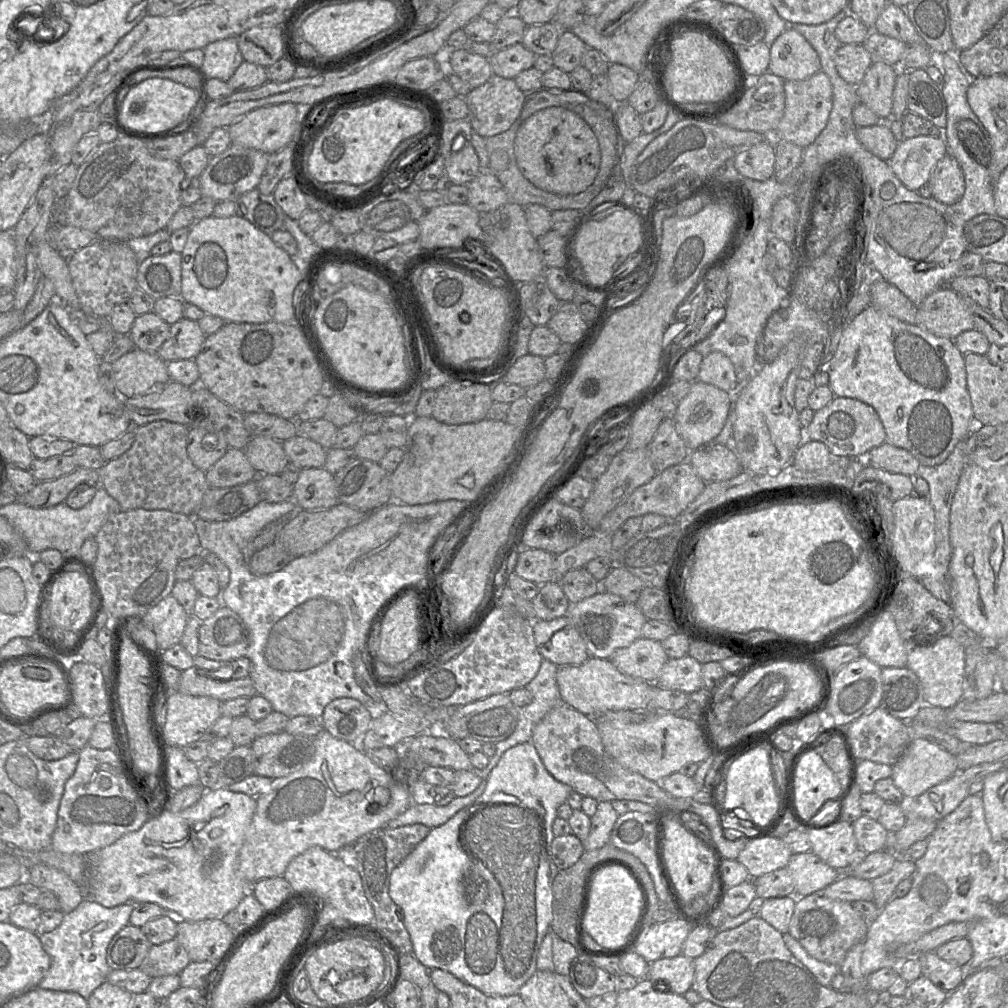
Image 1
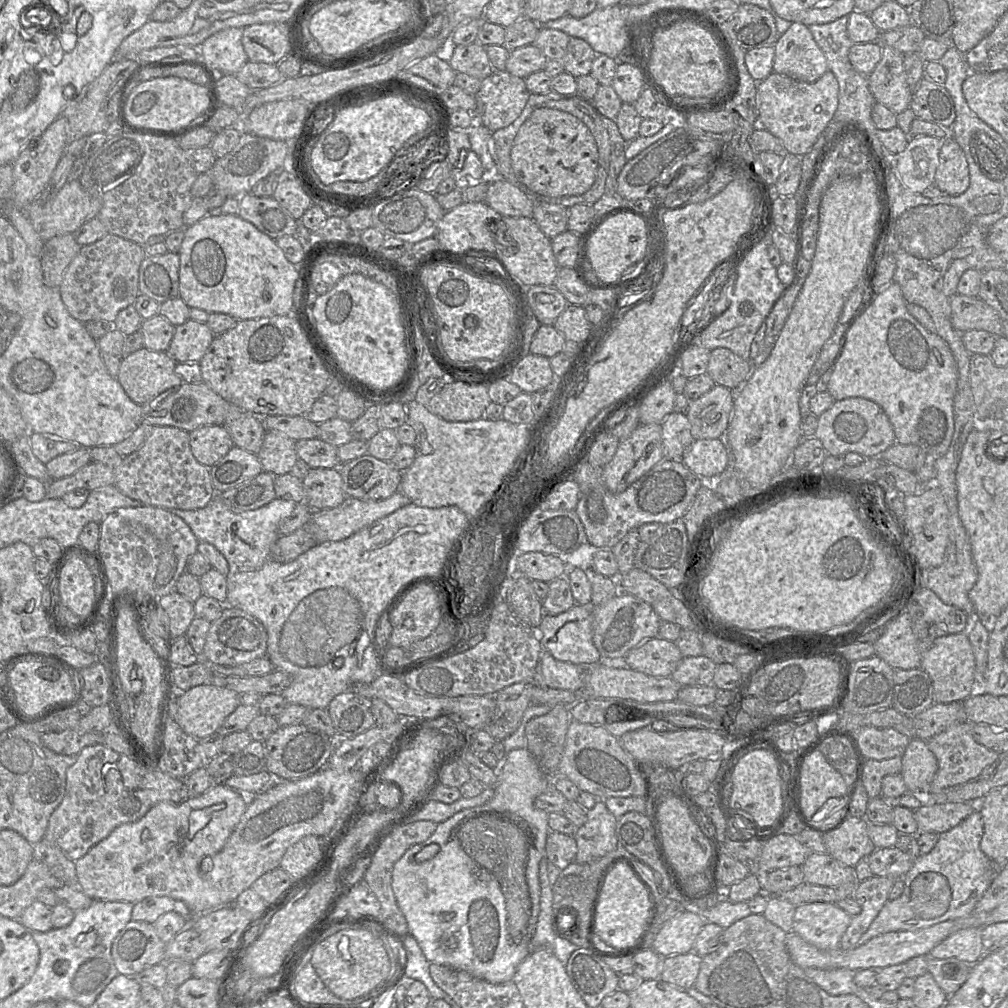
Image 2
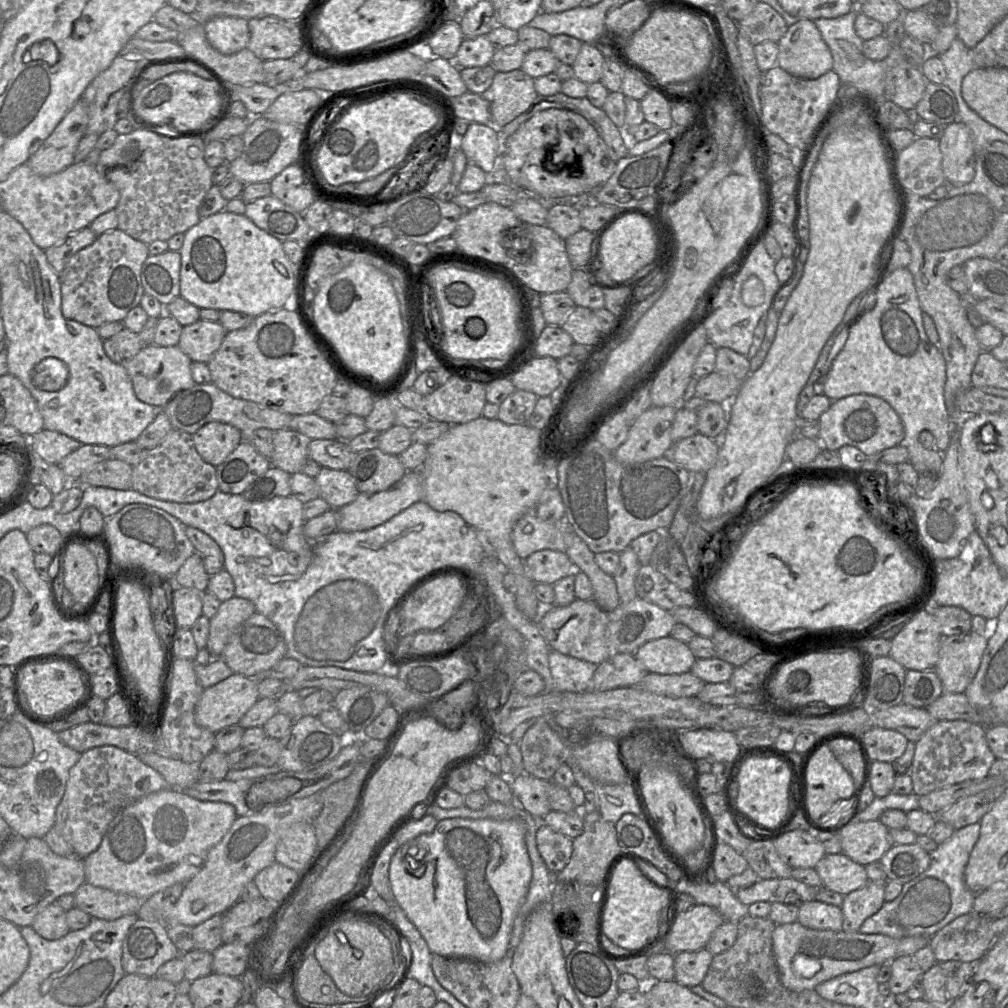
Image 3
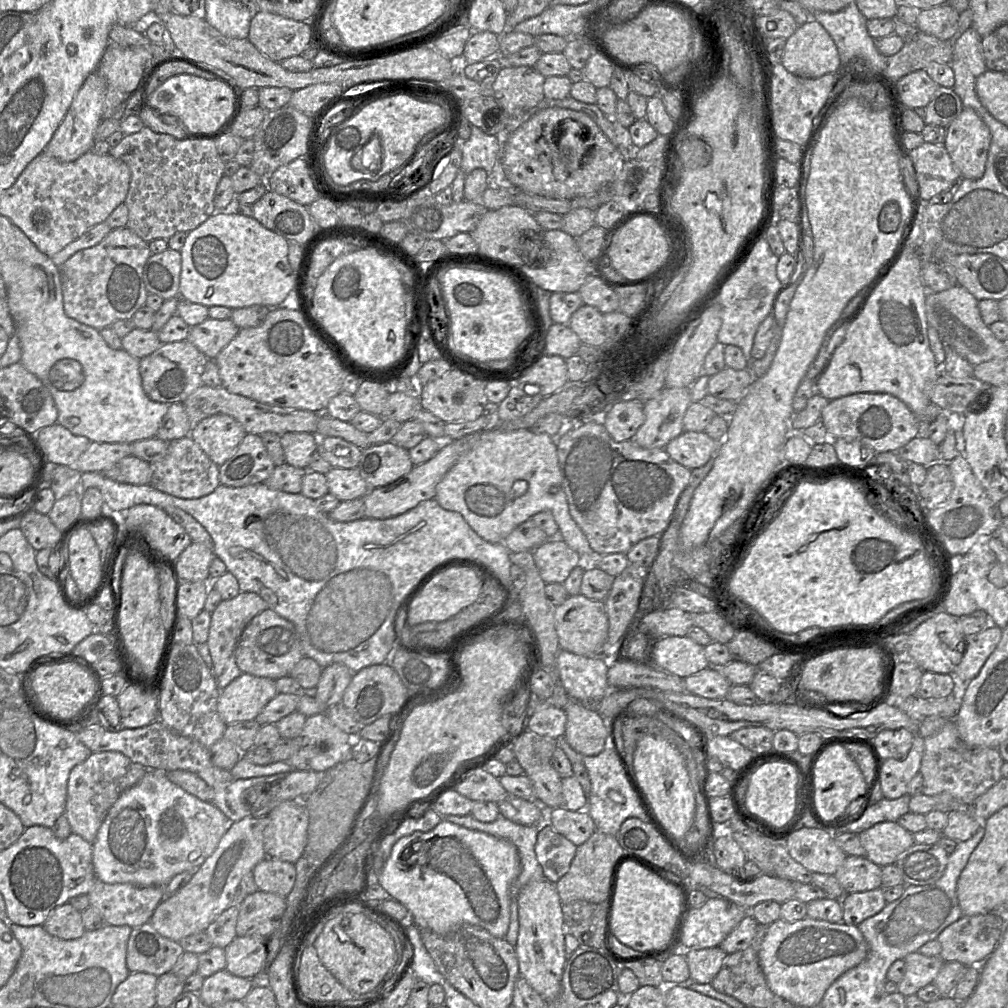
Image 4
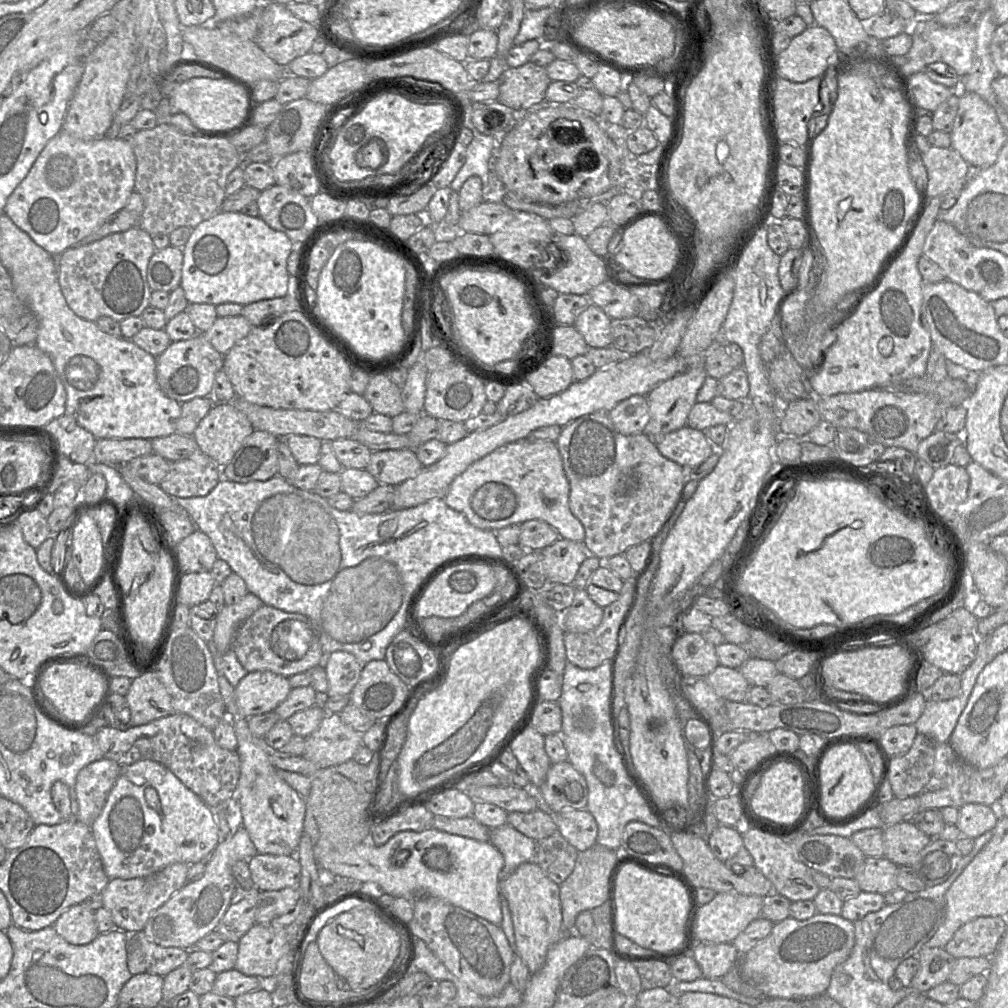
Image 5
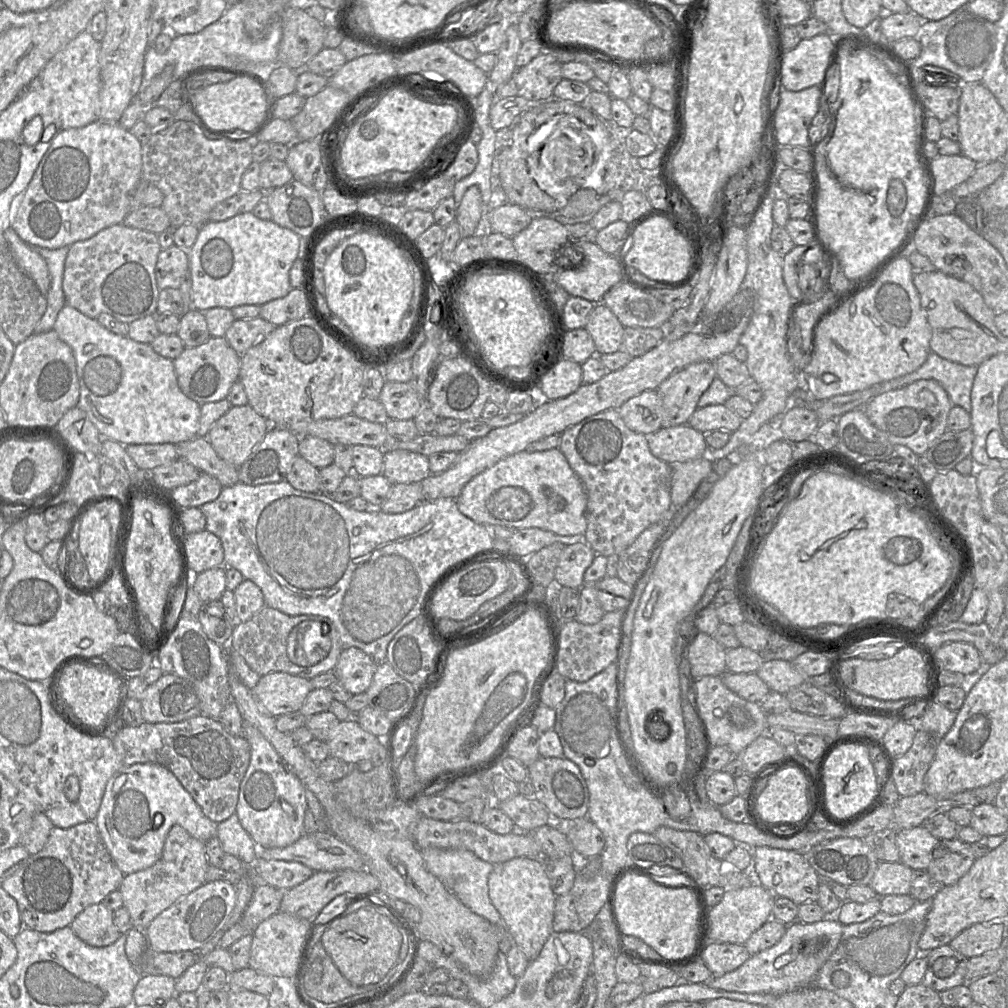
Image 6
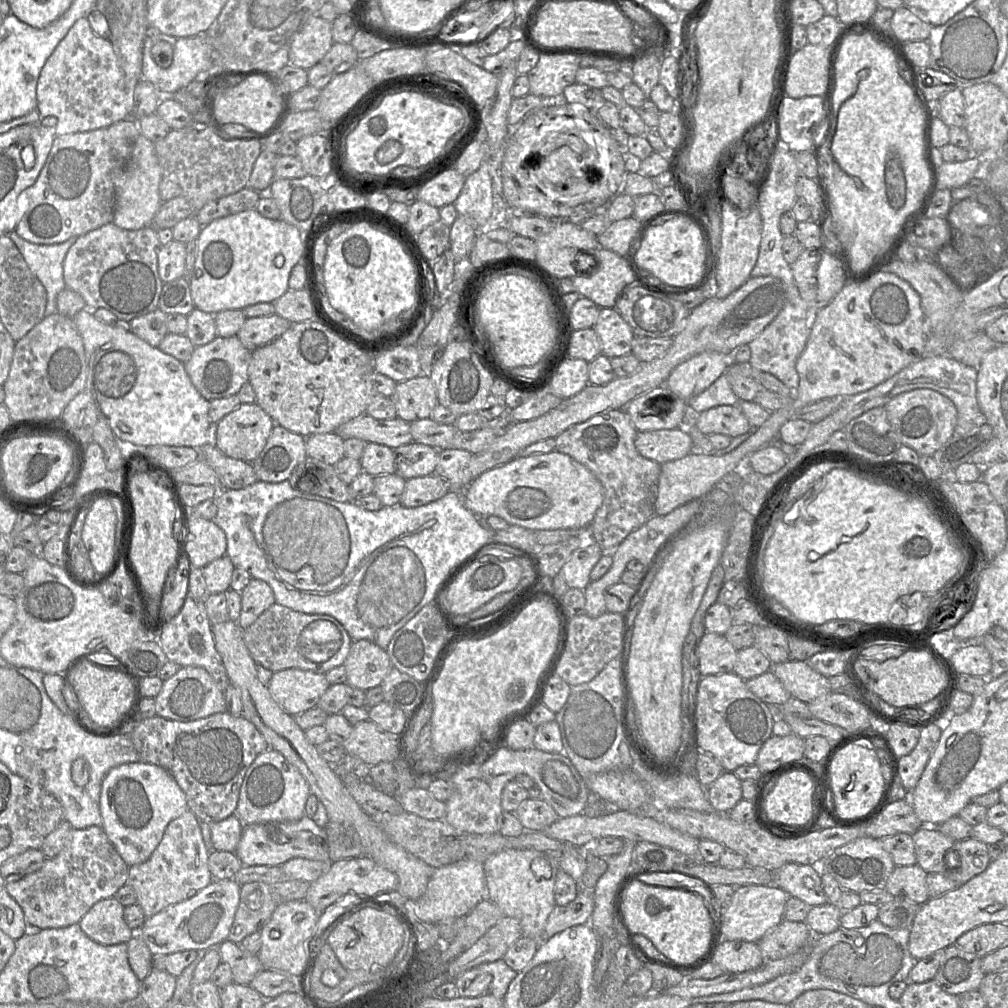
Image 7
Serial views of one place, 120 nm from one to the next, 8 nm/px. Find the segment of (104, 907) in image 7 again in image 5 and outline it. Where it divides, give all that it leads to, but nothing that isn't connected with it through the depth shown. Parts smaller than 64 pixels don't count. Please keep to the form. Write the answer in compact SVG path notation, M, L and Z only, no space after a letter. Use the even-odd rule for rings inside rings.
M77 904L66 909L52 927L73 945L89 944L99 935L95 911L86 904Z

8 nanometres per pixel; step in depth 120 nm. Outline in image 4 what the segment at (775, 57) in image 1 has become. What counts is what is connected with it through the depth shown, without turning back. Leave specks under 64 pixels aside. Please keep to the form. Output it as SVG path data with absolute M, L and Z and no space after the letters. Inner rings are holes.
M814 17L798 26L786 40L781 64L801 78L819 78L828 73L838 73L841 69L837 46Z

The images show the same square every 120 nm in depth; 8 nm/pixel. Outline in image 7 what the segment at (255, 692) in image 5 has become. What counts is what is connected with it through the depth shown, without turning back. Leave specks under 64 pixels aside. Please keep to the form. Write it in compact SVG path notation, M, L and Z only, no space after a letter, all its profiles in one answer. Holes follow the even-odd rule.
M290 668L274 672L267 688L287 714L296 716L317 707L329 686L324 674Z

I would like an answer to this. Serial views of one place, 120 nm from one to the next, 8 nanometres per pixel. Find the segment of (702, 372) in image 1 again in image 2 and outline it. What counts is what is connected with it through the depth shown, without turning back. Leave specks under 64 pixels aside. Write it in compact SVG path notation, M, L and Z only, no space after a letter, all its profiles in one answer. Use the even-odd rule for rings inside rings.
M715 348L710 352L706 374L717 385L739 390L752 373L752 362L744 360L728 348Z

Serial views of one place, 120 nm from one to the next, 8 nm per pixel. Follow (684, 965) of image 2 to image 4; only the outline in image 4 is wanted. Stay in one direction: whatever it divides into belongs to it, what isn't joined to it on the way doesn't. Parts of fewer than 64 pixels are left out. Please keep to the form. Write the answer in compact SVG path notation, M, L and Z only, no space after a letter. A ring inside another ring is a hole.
M720 947L683 949L678 950L676 954L685 957L691 981L699 984L711 984L727 955Z

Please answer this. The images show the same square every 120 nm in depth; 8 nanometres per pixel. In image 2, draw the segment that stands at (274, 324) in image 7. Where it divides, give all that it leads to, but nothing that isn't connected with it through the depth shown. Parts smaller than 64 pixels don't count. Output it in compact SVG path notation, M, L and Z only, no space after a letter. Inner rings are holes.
M190 318L175 326L167 352L176 363L200 363L214 337L215 334L206 323Z

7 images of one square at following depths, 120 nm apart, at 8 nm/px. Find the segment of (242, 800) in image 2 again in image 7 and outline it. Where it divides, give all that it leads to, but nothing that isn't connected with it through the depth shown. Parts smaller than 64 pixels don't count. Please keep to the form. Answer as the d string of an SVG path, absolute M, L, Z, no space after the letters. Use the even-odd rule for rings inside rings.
M146 762L112 768L102 782L102 829L121 858L131 867L147 861L159 845L167 825L188 810L185 793L165 769Z

